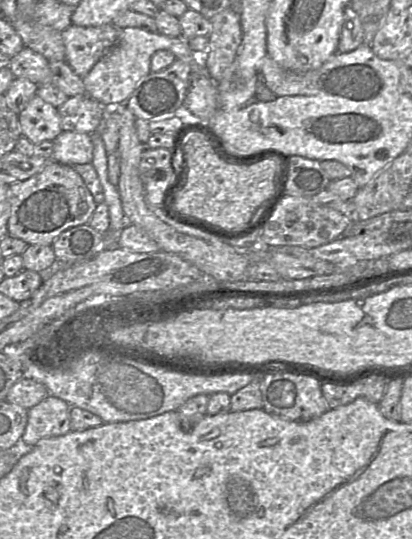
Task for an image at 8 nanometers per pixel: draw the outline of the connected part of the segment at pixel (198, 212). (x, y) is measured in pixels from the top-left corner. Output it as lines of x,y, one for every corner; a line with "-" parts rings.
201,132
187,134
181,148
186,175
172,202
172,213
224,230
241,230
257,220
274,194
280,159
268,157
248,165
228,163
218,157

